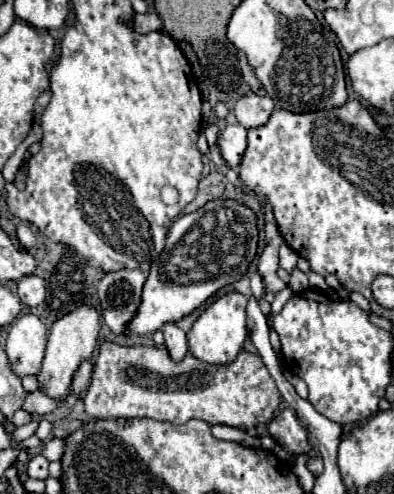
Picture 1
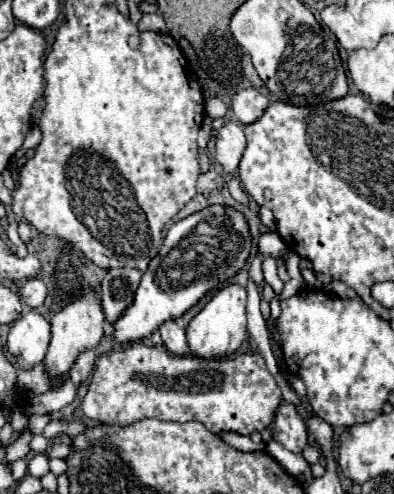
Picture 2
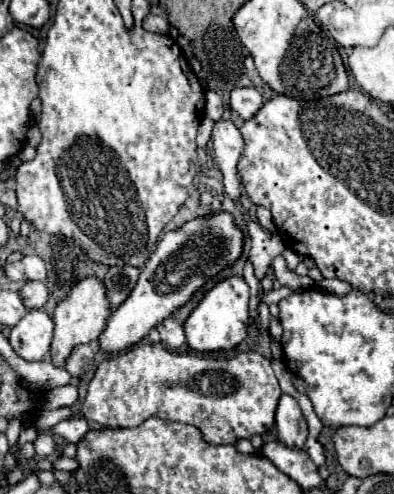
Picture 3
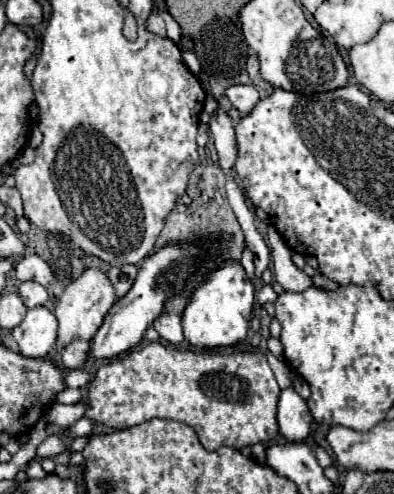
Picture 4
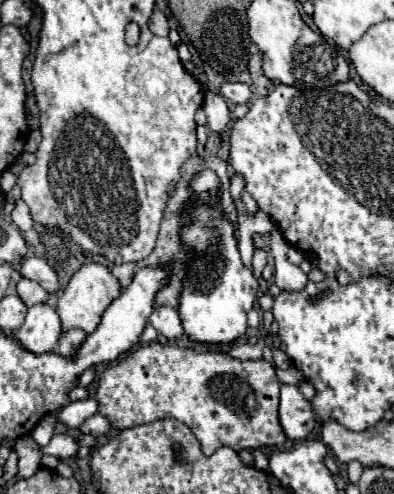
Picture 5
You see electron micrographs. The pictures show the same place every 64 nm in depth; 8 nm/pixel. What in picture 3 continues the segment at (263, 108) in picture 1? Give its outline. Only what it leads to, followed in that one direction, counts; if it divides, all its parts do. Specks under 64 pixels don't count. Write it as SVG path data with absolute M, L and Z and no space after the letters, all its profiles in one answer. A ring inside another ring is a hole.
M236 88L230 94L230 110L242 120L250 120L262 108L264 100L256 88Z

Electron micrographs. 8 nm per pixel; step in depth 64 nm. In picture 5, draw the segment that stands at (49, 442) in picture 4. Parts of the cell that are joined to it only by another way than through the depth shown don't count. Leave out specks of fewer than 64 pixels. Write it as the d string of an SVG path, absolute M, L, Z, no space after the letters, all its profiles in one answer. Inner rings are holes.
M56 434L40 450L42 450L42 454L50 454L56 458L68 458L68 456L74 456L78 452L78 442L68 434Z

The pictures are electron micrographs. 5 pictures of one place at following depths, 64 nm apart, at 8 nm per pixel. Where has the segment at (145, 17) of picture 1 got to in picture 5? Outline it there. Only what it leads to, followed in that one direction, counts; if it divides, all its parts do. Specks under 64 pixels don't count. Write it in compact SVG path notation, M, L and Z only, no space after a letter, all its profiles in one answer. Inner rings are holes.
M156 10L156 12L152 14L148 26L150 26L150 30L152 30L156 36L168 36L168 22L166 22L166 16L164 16L160 10Z

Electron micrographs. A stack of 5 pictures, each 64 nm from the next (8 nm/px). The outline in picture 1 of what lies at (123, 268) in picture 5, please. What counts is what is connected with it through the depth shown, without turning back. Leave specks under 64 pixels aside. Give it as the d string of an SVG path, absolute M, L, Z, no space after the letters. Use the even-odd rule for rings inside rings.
M118 270L106 274L98 284L98 298L106 326L118 334L128 334L128 324L136 316L146 274L142 270Z

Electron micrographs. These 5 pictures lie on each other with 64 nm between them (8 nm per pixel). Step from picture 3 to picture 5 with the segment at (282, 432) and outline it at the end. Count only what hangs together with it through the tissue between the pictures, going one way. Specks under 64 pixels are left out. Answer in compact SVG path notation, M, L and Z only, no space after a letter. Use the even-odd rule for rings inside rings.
M282 384L280 388L280 424L290 440L304 440L314 430L312 406L296 386Z

